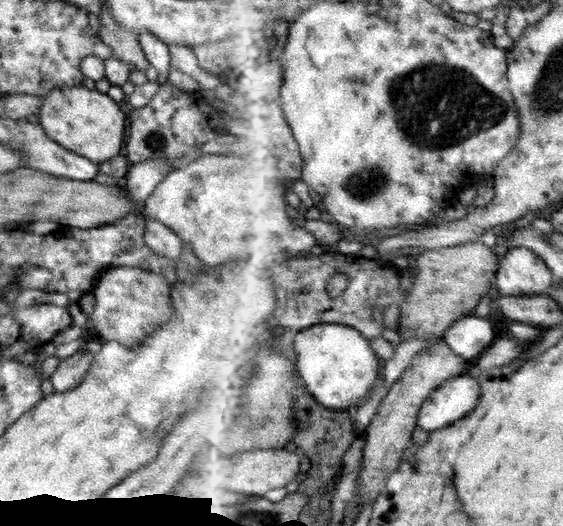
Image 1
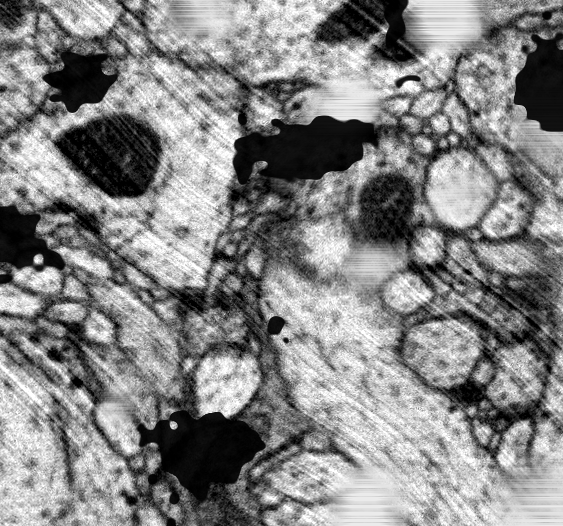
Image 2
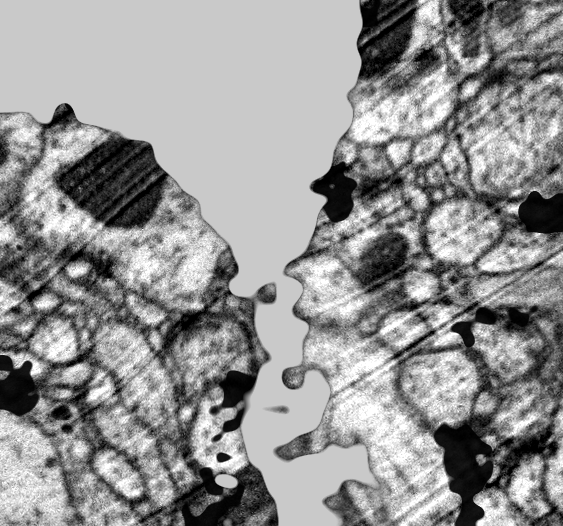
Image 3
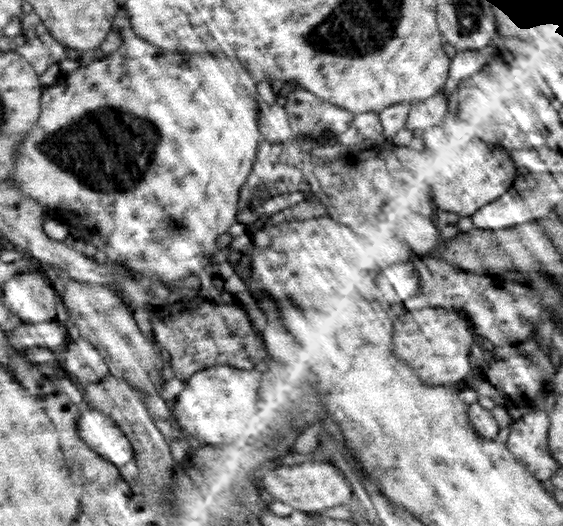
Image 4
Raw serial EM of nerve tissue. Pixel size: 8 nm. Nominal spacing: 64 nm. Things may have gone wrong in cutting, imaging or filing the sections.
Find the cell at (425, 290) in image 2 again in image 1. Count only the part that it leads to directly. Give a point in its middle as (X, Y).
(158, 238)

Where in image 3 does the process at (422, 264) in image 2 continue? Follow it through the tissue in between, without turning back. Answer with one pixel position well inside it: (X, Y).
(421, 287)

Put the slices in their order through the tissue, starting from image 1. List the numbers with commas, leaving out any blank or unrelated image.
1, 4, 3, 2

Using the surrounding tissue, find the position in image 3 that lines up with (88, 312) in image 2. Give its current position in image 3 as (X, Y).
(97, 368)

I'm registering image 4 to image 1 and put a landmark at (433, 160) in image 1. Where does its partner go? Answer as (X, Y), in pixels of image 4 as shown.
(107, 200)

